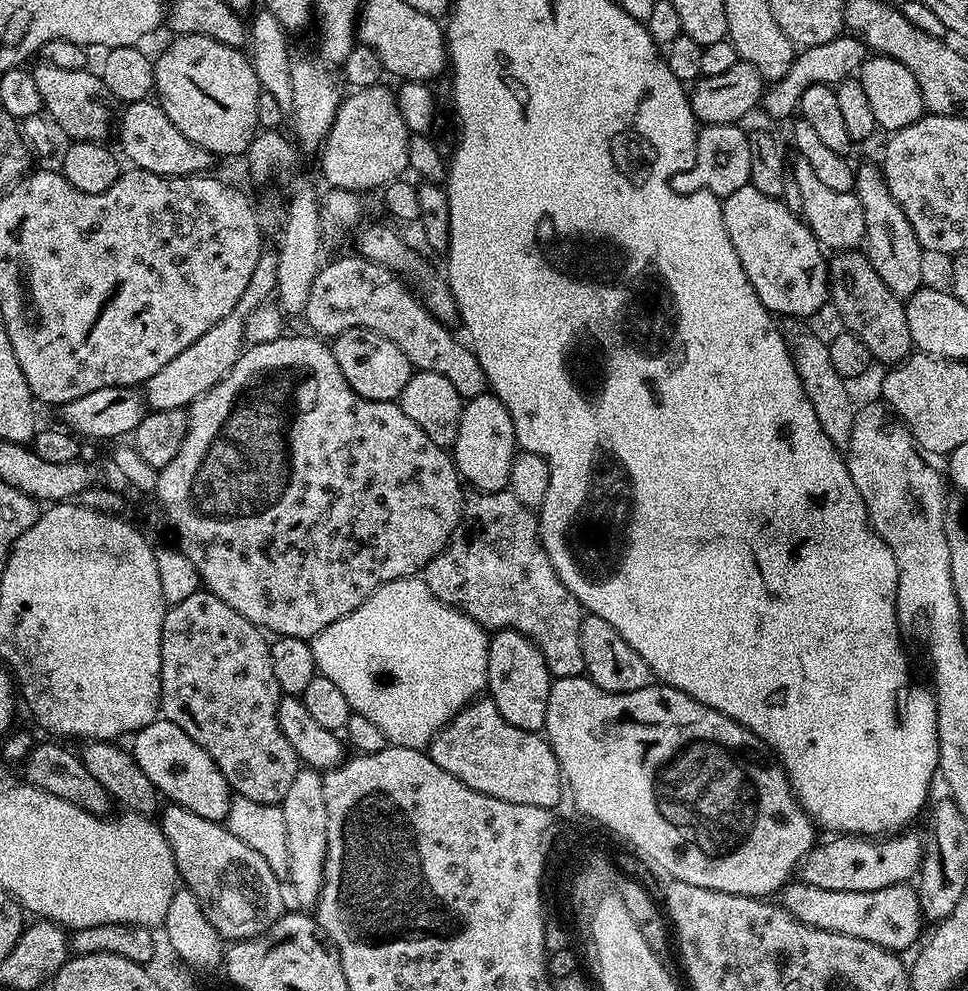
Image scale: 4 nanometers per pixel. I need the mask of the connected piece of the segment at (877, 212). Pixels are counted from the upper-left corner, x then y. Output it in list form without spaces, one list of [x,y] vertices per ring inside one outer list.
[[[864,164],[855,169],[855,194],[858,202],[862,202],[862,218],[866,218],[866,234],[863,247],[870,266],[878,270],[878,278],[886,282],[886,286],[895,296],[907,298],[922,287],[921,261],[924,249],[921,248],[918,238],[914,234],[914,226],[902,214],[902,206],[894,202],[894,194],[884,181],[884,173],[879,167]]]

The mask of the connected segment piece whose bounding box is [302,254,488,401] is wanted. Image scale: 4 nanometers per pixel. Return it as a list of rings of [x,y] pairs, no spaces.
[[[359,254],[340,256],[317,270],[303,319],[308,319],[313,328],[309,329],[320,338],[335,338],[351,328],[374,330],[390,338],[390,342],[406,354],[413,369],[442,374],[465,401],[485,395],[488,379],[471,347],[463,339],[460,341],[449,325],[434,318],[423,299],[417,293],[415,296],[403,283],[407,284],[385,264],[375,264]]]

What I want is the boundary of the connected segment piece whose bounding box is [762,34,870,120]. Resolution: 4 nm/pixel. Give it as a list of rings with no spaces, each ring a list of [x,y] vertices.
[[[841,34],[830,42],[822,42],[818,46],[801,47],[797,51],[796,57],[792,59],[788,73],[781,80],[769,83],[763,89],[762,109],[764,108],[766,115],[773,116],[776,120],[784,120],[787,116],[795,117],[802,94],[806,94],[806,90],[810,90],[810,86],[819,84],[835,86],[844,80],[853,79],[869,55],[870,50],[855,34]]]

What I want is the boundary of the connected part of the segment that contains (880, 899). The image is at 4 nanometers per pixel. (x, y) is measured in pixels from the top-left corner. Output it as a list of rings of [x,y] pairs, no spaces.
[[[789,882],[780,889],[778,903],[798,922],[809,924],[818,930],[830,930],[838,934],[862,938],[866,942],[874,942],[878,946],[900,954],[903,953],[903,948],[910,947],[912,943],[915,945],[921,939],[922,913],[920,898],[917,889],[915,887],[912,889],[912,887],[911,883],[907,883],[886,886],[882,890],[874,890],[873,892],[847,892],[846,890],[818,890],[818,886]]]

